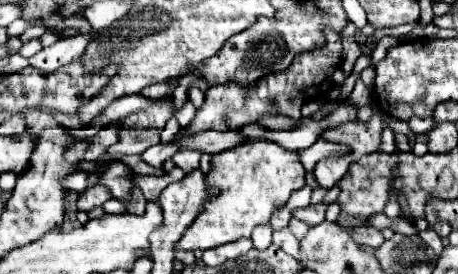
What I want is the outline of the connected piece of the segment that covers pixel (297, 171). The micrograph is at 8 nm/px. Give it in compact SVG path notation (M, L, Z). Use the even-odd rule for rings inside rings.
M248 140L238 148L216 154L214 168L208 174L208 184L216 186L220 194L208 200L206 210L184 232L176 248L208 250L238 238L250 238L256 226L266 224L272 212L288 202L292 190L298 190L306 184L304 174L306 170L296 152L288 152L268 140Z

